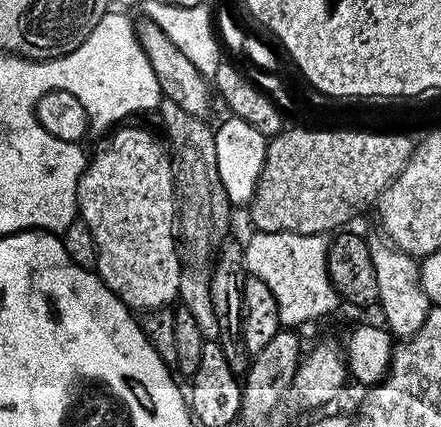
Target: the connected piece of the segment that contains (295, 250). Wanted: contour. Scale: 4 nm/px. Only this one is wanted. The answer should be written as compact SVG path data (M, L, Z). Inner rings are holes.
M256 231L252 235L243 246L245 270L253 278L263 281L274 294L281 326L288 329L297 328L296 325L320 319L341 305L342 298L328 275L329 240L324 235L296 234L293 231Z

